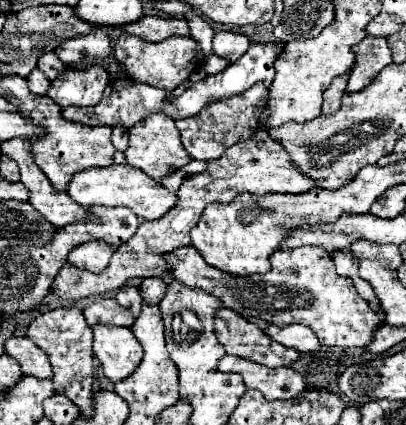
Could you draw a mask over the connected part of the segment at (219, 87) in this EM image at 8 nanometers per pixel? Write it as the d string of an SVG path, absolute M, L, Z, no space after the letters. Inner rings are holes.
M250 44L248 52L238 60L232 62L224 72L208 76L202 82L184 82L180 88L172 90L172 92L164 92L164 90L156 90L148 84L140 84L140 82L132 82L130 78L126 80L116 80L110 82L106 86L104 92L104 100L96 106L88 106L88 108L64 108L62 116L70 122L80 122L80 124L88 124L88 126L98 126L98 124L108 124L108 126L116 126L116 124L124 124L126 128L134 126L136 122L140 122L140 118L146 118L150 114L166 114L174 120L180 118L190 118L194 114L198 114L210 100L220 100L220 98L230 98L236 96L244 90L248 90L250 86L254 86L256 82L264 82L264 84L272 84L274 78L274 60L278 58L280 50L284 44Z

